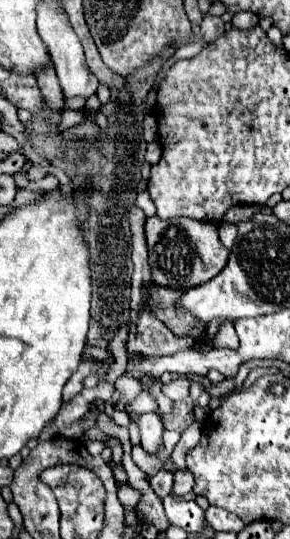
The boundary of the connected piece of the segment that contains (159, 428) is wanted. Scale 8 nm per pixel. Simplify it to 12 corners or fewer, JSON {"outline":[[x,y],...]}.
{"outline":[[129,414],[141,434],[141,446],[157,456],[163,446],[159,414]]}

